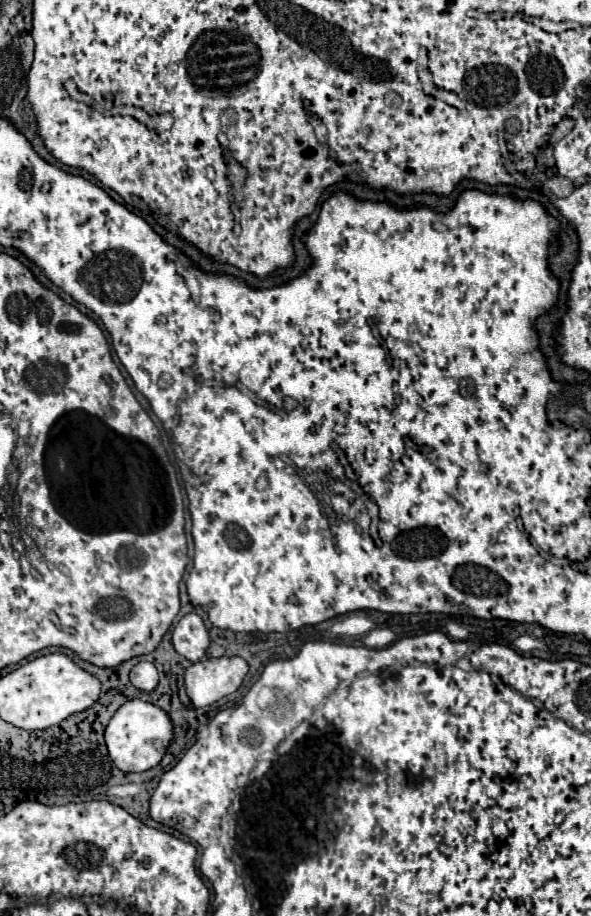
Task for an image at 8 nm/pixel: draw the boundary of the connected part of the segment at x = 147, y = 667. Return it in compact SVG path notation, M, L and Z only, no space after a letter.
M138 662L132 670L130 670L130 682L144 692L152 692L158 684L158 676L156 676L156 668L154 664L146 664L146 662Z

